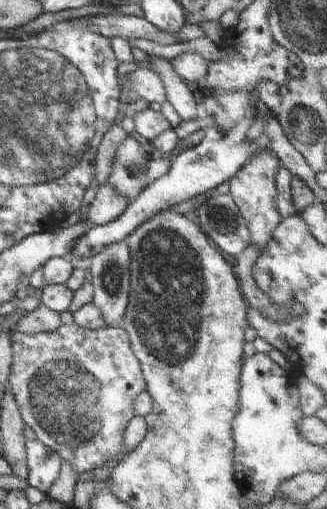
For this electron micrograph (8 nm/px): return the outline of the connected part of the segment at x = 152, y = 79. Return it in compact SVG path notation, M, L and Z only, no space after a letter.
M146 67L126 73L120 82L120 89L123 99L130 102L143 99L162 106L162 103L167 101L162 79L152 69Z

